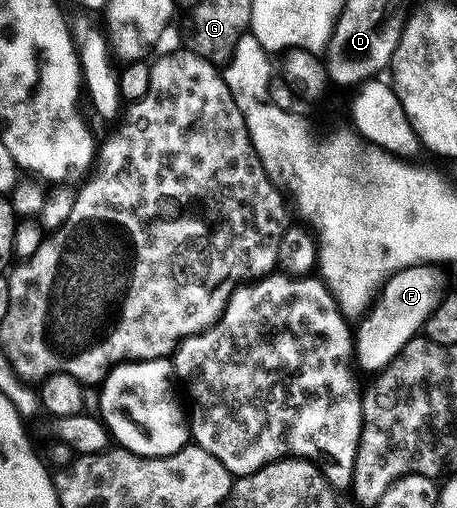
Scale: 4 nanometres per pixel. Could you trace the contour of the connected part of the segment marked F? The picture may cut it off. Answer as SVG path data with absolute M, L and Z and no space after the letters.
M422 263L400 269L392 273L388 281L381 286L379 296L370 304L367 312L360 318L361 326L355 329L355 365L358 370L377 375L388 368L403 351L403 347L412 337L424 330L425 320L435 311L441 302L441 273L434 264Z

